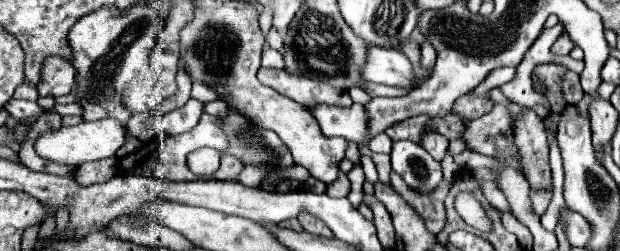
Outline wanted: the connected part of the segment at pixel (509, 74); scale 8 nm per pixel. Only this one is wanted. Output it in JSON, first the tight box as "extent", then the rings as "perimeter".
{"extent":[473,68,515,92],"perimeter":[[[497,68],[493,70],[473,92],[487,92],[493,90],[495,86],[501,86],[505,82],[511,82],[515,78],[515,68]]]}

